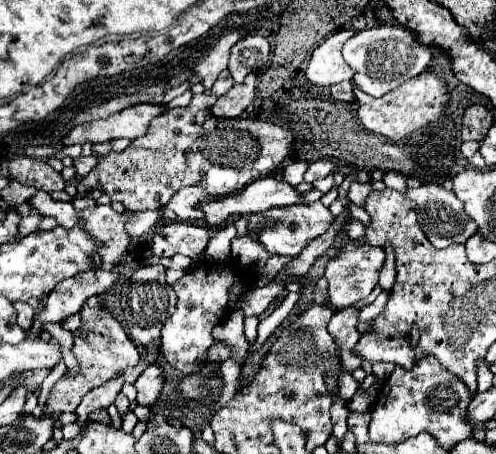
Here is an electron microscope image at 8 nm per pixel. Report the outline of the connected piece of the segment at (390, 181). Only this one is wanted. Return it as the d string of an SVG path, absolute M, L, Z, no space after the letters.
M386 172L384 174L384 184L388 188L394 188L394 190L400 190L400 192L406 192L408 186L406 186L406 178L398 172Z

